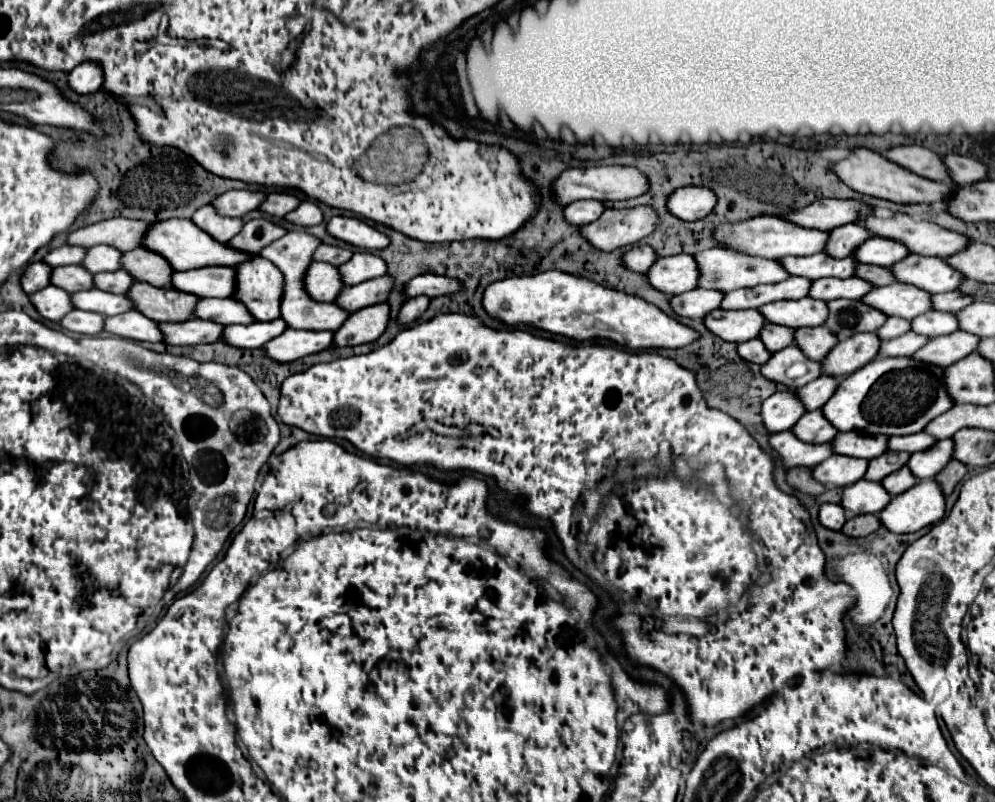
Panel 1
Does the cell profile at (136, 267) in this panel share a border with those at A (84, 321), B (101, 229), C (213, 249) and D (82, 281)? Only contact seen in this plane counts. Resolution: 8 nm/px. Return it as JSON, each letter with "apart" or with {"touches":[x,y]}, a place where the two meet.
{"A":"apart","B":{"touches":[131,249]},"C":{"touches":[160,256]},"D":"apart"}

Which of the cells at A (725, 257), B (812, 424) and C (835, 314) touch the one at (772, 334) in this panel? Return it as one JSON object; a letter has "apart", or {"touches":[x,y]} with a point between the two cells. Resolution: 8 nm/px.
{"A":"apart","B":"apart","C":"apart"}

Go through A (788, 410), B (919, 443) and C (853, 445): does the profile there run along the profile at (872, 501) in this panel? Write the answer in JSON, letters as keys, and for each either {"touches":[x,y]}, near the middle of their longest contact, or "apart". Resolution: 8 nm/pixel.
{"A":"apart","B":"apart","C":"apart"}

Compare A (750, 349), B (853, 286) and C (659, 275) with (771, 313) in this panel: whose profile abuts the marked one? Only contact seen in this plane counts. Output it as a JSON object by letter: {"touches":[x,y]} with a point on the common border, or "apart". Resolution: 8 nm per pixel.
{"A":"apart","B":{"touches":[816,299]},"C":"apart"}

